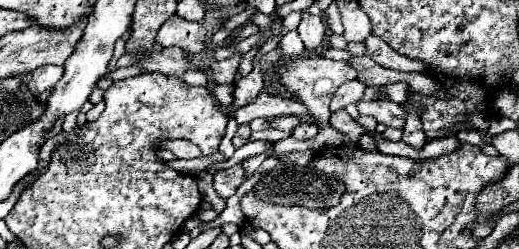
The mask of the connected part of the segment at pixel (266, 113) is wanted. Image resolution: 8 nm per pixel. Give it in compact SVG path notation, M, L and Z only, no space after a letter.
M260 92L260 96L252 104L236 110L236 122L238 122L238 126L248 124L254 118L272 120L276 116L296 116L296 118L300 118L306 124L318 124L318 120L308 112L308 108L304 104L288 100L288 98L270 96L268 92Z

